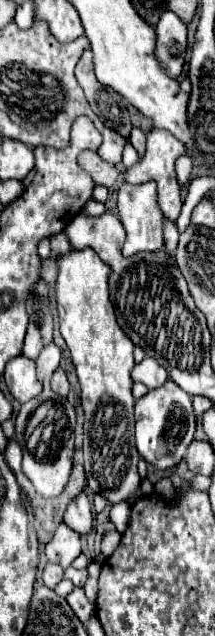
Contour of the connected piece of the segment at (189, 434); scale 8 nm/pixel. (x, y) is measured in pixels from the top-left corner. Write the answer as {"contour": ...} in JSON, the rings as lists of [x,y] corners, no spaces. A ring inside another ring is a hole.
{"contour":[[[168,380],[162,388],[150,390],[144,398],[136,400],[136,448],[140,456],[158,470],[176,468],[194,440],[196,418],[192,412],[192,398],[178,384]]]}

